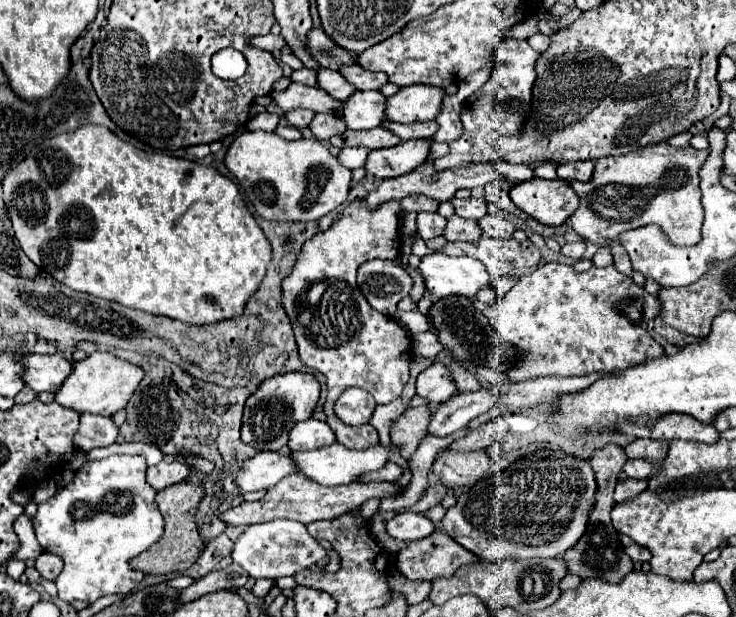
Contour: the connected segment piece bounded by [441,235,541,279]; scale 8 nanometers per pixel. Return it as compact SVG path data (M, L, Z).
M481 235L477 241L471 243L447 243L441 253L455 257L475 257L495 279L501 279L515 269L535 269L541 259L539 249L531 241L519 243L513 239L493 239L487 235Z

